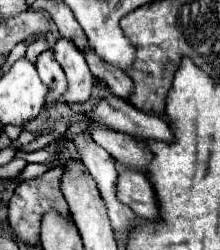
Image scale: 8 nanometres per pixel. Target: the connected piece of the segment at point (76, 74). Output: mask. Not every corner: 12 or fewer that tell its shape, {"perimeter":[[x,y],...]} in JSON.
{"perimeter":[[61,37],[53,53],[67,75],[59,101],[47,103],[49,113],[59,103],[91,99],[95,75],[83,53]]}

